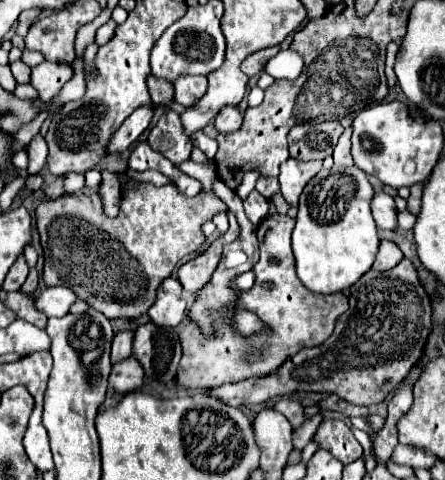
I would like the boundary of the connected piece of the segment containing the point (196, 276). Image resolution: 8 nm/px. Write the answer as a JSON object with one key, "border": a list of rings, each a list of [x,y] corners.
{"border":[[[228,211],[228,219],[230,219],[230,229],[224,235],[220,235],[220,239],[216,239],[214,245],[210,245],[202,255],[198,255],[196,259],[190,259],[178,269],[178,279],[184,291],[196,293],[198,289],[202,289],[210,281],[210,277],[214,275],[214,269],[218,267],[218,261],[222,259],[222,247],[232,243],[238,237],[240,227],[232,211]]]}

